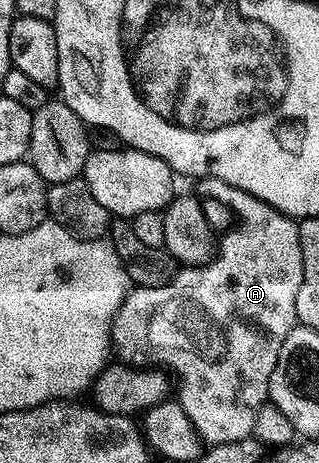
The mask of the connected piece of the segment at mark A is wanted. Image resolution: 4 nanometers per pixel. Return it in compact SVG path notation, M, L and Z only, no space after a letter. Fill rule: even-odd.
M203 177L196 182L196 192L202 198L210 197L219 199L219 203L227 203L231 207L234 218L245 220L245 241L225 241L220 242L220 252L214 256L208 265L196 267L178 268L176 275L163 287L151 287L147 289L130 288L129 294L125 296L124 303L119 307L119 311L113 317L113 327L111 330L111 345L122 362L134 367L164 367L166 370L178 373L182 377L181 394L179 400L183 411L187 411L187 417L191 419L195 431L200 435L202 442L206 446L222 445L223 443L235 443L244 437L253 436L255 427L255 415L266 404L269 395L269 380L271 371L275 371L275 363L279 359L279 351L287 339L287 335L298 324L297 312L295 311L295 295L299 295L299 287L303 283L303 251L299 243L298 222L292 217L285 216L278 209L272 209L267 203L255 199L247 191L239 191L239 187L231 187L231 183L223 183L223 179L214 177Z

